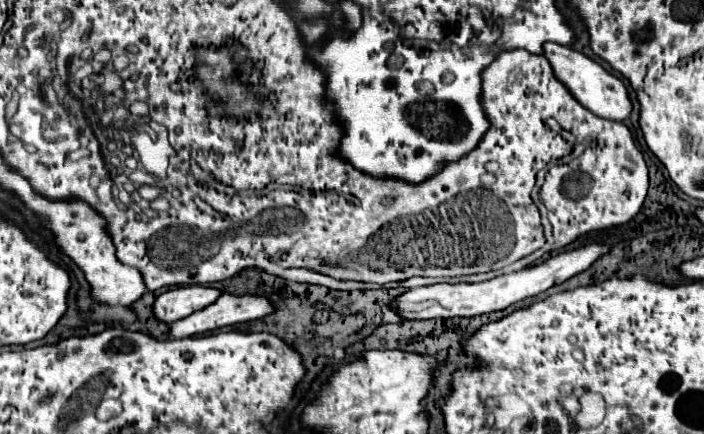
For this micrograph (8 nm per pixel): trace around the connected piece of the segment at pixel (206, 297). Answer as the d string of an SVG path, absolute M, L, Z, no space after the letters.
M203 285L169 289L155 299L153 315L161 323L173 323L195 313L195 309L203 309L203 305L211 305L211 301L215 301L219 295L221 291Z

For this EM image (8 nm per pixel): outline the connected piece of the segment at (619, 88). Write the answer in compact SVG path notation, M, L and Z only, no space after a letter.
M543 43L543 57L549 61L555 77L569 89L569 93L591 113L611 121L623 121L631 113L631 101L625 85L611 73L607 73L599 63L585 57L583 53L569 49L559 43Z

